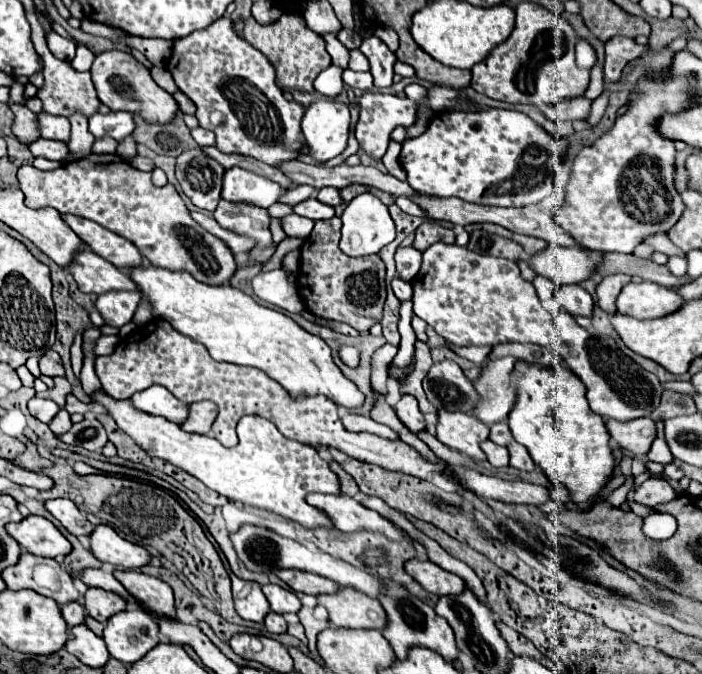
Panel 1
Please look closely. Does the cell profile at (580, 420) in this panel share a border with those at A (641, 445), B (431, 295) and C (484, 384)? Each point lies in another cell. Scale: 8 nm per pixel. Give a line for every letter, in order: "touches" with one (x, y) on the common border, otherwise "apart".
A: touches (607, 430)
B: touches (586, 391)
C: touches (511, 390)

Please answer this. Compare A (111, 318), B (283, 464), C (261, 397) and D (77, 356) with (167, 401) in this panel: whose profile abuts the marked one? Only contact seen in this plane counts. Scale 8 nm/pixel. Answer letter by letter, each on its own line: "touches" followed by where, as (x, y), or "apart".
A: apart
B: touches (153, 413)
C: touches (166, 389)
D: apart

